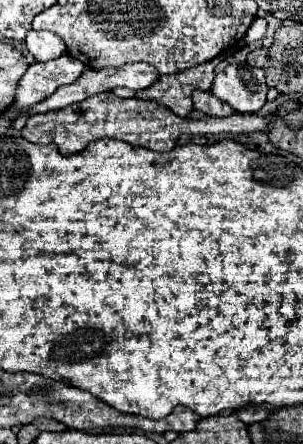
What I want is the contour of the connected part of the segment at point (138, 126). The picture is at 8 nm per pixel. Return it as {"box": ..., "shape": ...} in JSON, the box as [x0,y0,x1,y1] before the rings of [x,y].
{"box":[22,94,270,156],"shape":[[[96,94],[80,104],[72,104],[60,112],[46,112],[46,114],[34,114],[28,116],[22,136],[28,142],[34,144],[56,144],[60,154],[72,156],[82,152],[90,142],[100,140],[100,138],[118,138],[122,142],[128,142],[132,146],[142,146],[154,152],[170,152],[176,144],[176,140],[182,134],[220,134],[220,132],[230,132],[230,134],[252,134],[252,132],[266,132],[270,130],[268,120],[262,120],[256,114],[234,114],[228,118],[202,118],[202,120],[192,120],[192,118],[180,118],[174,116],[168,108],[160,106],[158,102],[146,102],[140,98],[110,98],[106,94]]]}

